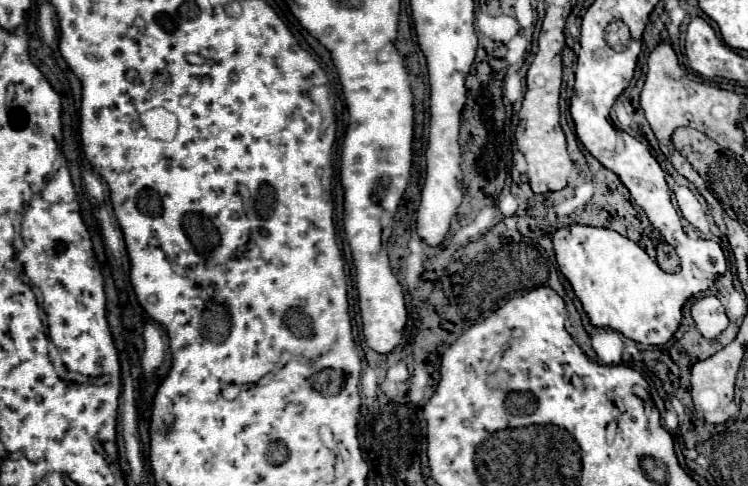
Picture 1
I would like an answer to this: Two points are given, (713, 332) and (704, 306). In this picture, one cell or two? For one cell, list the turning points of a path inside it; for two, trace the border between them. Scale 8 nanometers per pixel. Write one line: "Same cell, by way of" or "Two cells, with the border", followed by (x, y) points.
Same cell, by way of (706, 319)

